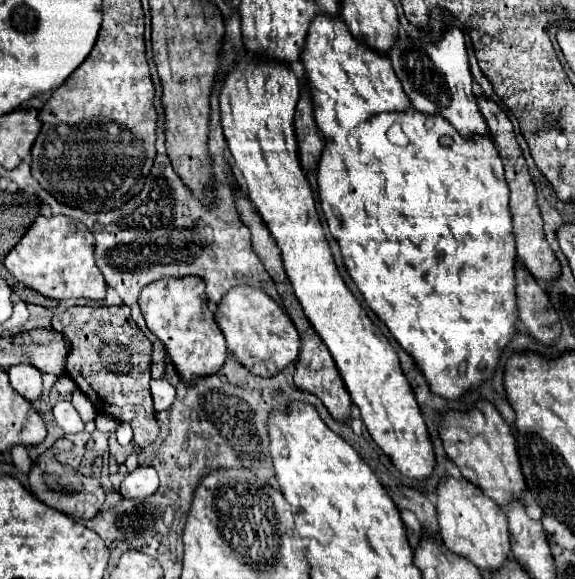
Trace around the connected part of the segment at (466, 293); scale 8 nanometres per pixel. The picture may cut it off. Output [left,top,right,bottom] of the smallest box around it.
[318,108,516,400]

